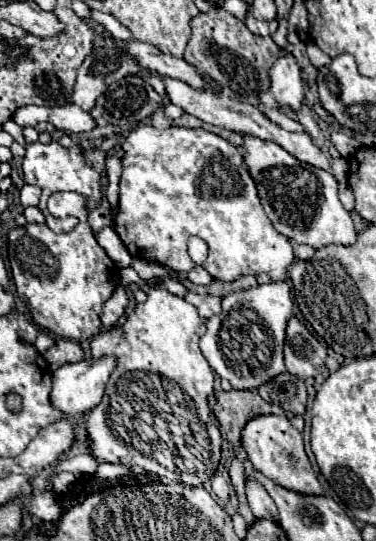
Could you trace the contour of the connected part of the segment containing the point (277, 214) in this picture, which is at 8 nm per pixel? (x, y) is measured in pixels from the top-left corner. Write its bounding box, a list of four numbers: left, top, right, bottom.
[241,136,355,250]

